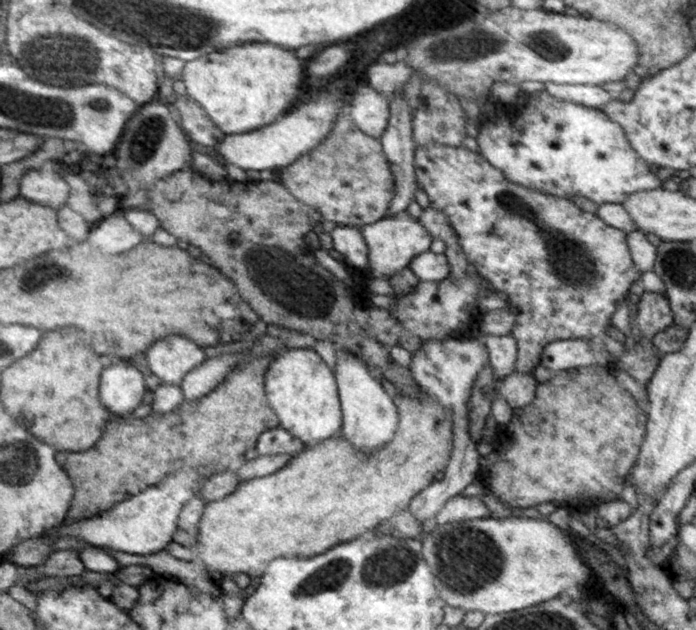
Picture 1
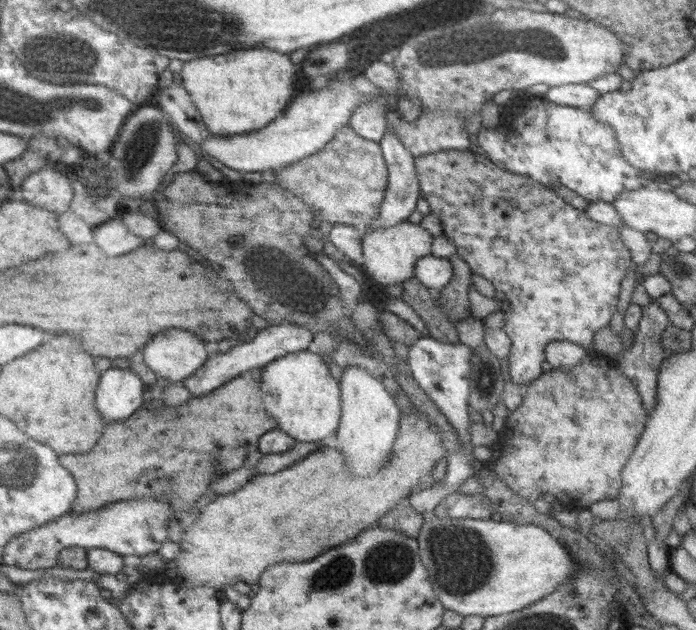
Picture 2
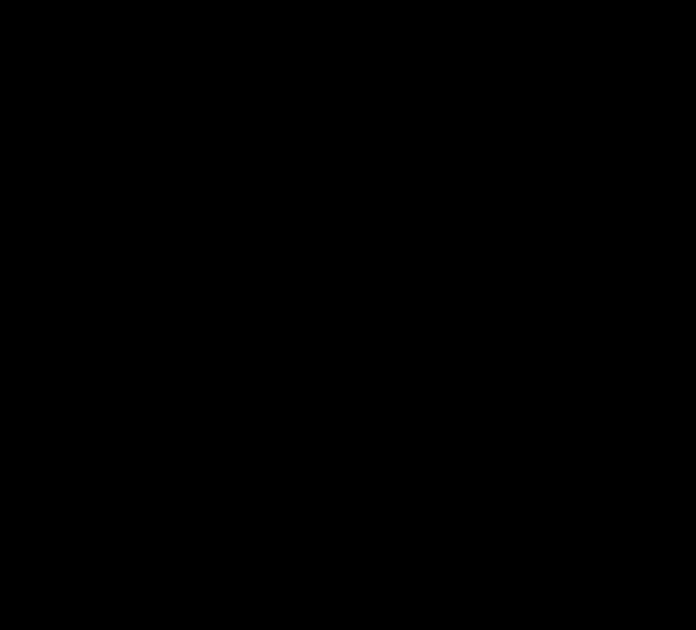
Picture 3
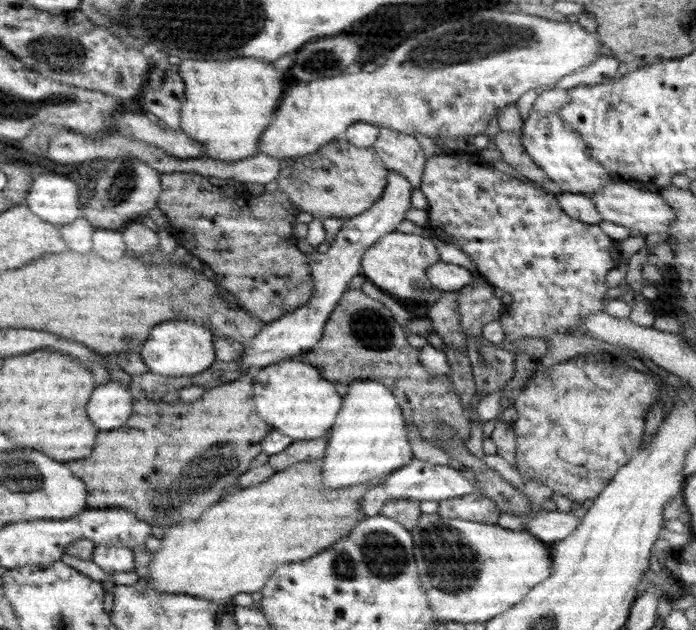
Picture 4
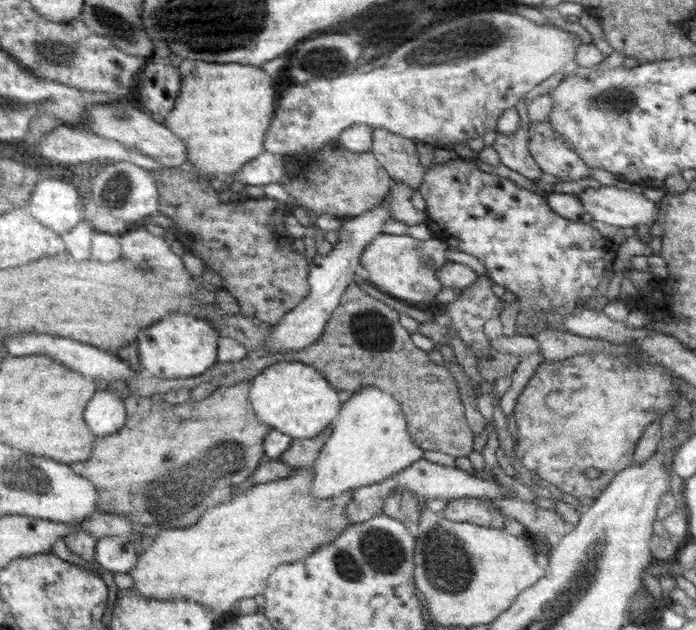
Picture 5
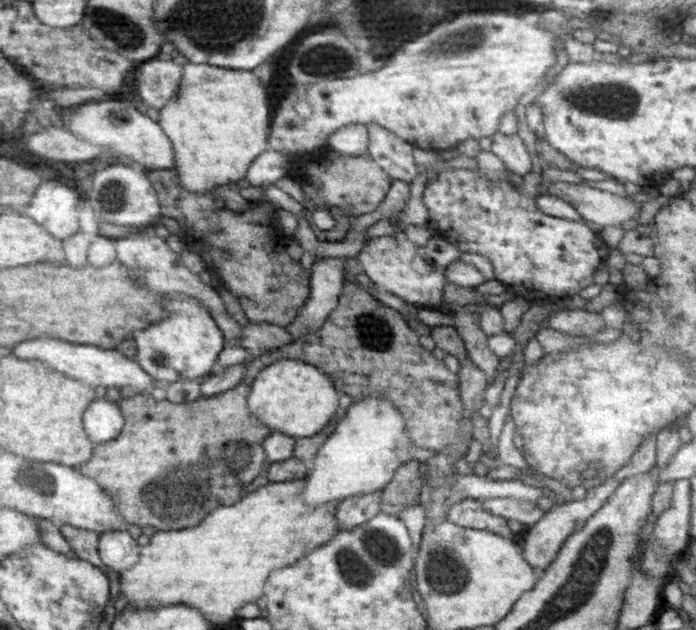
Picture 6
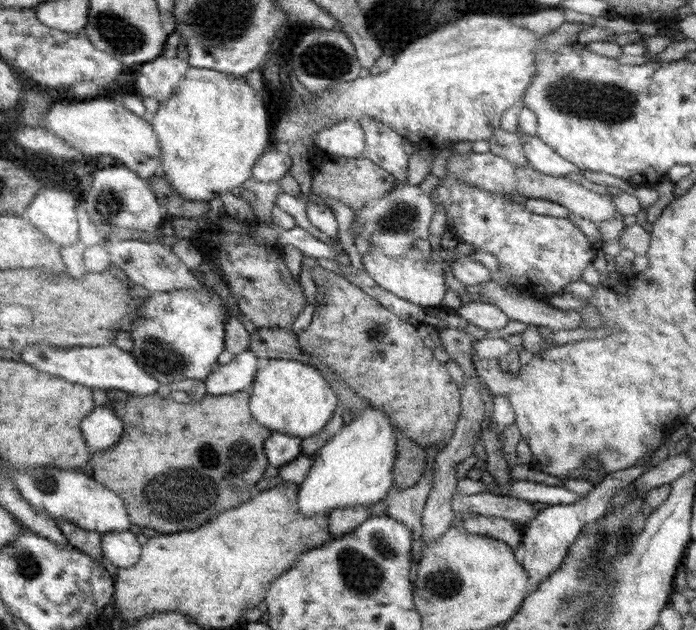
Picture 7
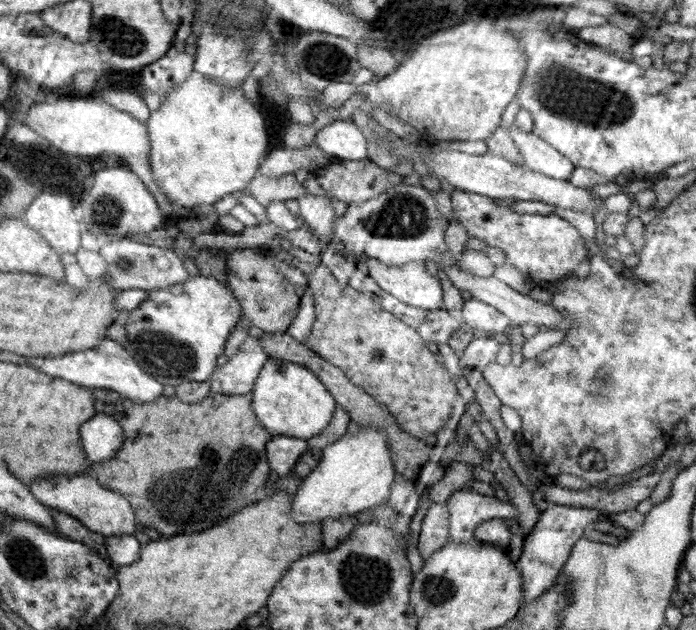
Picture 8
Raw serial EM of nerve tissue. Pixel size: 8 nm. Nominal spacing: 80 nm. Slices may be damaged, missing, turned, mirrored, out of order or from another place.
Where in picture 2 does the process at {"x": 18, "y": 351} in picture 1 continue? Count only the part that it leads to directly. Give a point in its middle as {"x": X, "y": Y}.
{"x": 1, "y": 344}

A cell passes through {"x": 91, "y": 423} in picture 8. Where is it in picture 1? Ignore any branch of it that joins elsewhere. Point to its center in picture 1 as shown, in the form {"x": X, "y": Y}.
{"x": 124, "y": 385}

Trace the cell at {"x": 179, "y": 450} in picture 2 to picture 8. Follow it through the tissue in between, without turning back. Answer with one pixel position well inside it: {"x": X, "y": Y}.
{"x": 184, "y": 466}

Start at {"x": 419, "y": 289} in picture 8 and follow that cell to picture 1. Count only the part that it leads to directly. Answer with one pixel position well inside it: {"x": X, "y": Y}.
{"x": 392, "y": 243}

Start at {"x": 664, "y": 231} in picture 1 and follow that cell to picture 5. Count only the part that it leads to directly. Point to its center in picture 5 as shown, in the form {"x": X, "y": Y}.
{"x": 623, "y": 208}

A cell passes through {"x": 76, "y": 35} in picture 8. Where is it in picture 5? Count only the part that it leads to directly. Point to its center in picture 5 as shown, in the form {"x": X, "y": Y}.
{"x": 60, "y": 3}

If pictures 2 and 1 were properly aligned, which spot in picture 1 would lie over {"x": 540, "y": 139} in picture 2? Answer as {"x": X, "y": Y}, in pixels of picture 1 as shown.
{"x": 540, "y": 139}

